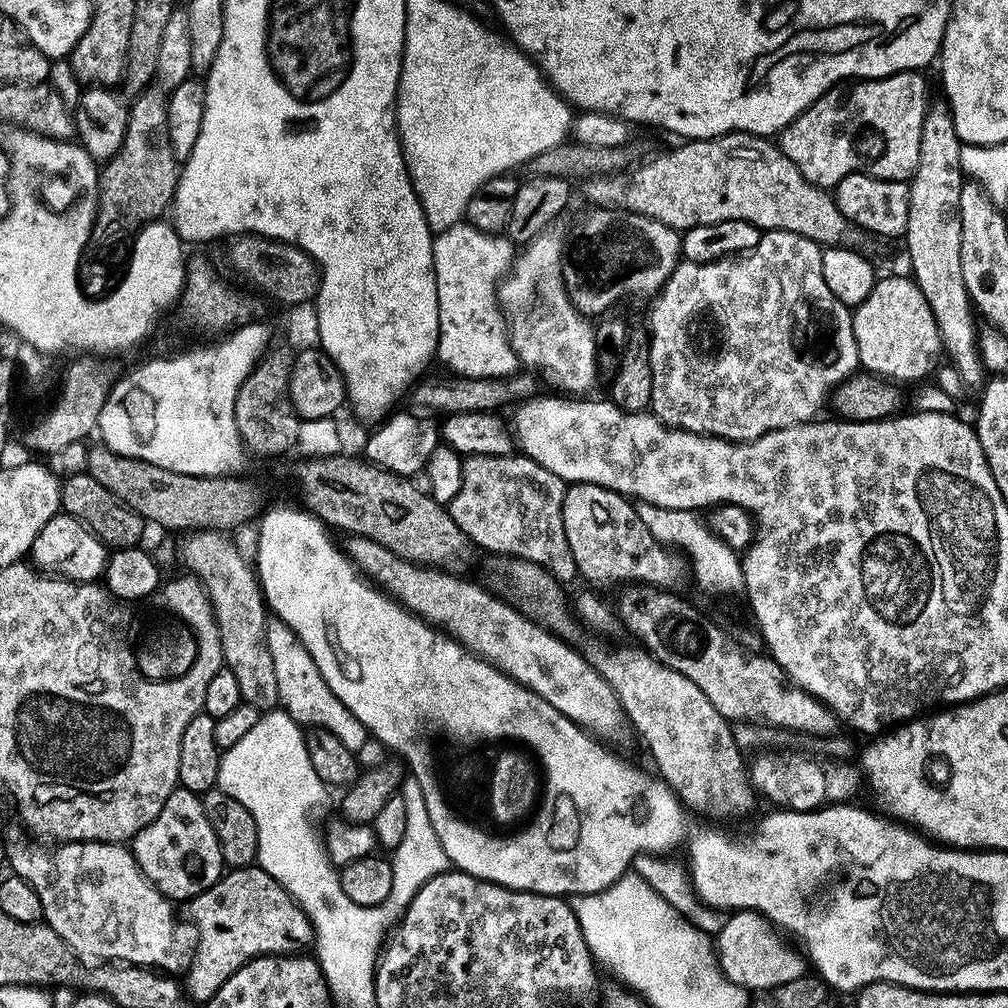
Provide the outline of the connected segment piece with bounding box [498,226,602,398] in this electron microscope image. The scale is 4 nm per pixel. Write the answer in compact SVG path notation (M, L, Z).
M553 226L537 236L531 244L519 253L510 275L498 289L500 307L508 321L508 334L512 349L525 369L544 372L550 381L561 388L561 393L573 398L584 398L596 388L600 380L600 357L602 352L596 347L596 331L593 321L573 303L568 294L568 283L564 281L564 236L559 227Z

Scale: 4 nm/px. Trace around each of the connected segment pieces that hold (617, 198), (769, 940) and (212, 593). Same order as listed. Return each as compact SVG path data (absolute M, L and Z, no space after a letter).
M731 132L729 136L720 136L716 140L694 140L691 142L681 143L681 148L676 148L673 152L668 152L665 156L656 156L649 164L644 164L637 170L633 176L629 174L617 174L613 177L598 176L595 178L588 178L583 181L584 196L592 203L592 206L615 206L620 210L627 210L630 212L637 212L643 216L654 218L658 222L662 222L666 226L675 228L677 232L683 234L689 232L692 228L698 226L714 226L718 222L730 221L746 221L751 225L758 226L762 232L780 231L796 233L799 236L810 238L815 244L822 248L829 247L855 247L859 242L860 235L845 215L838 210L835 199L825 189L819 188L817 184L812 184L806 177L800 173L798 166L794 166L794 162L790 162L790 158L786 158L786 154L779 146L777 146L771 139L763 136L751 136L748 132Z
M737 911L715 937L720 967L731 982L749 992L774 992L789 982L796 982L810 970L809 961L794 952L775 932L764 916L754 911Z
M197 531L186 539L180 548L180 558L187 566L185 569L202 581L212 602L225 667L238 679L245 704L264 714L275 711L280 700L276 667L267 638L270 612L258 574L225 533Z

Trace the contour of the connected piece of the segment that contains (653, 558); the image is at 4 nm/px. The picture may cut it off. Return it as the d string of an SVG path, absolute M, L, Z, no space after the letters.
M573 484L564 494L564 525L570 550L574 550L577 573L581 577L585 576L592 584L601 584L604 588L620 584L619 586L647 586L659 590L672 590L683 578L684 572L686 576L685 557L656 541L654 534L650 534L646 522L642 522L637 505L626 496L598 485Z

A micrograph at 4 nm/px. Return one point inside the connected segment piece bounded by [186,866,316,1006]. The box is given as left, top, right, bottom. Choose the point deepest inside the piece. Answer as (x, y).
(247, 914)

